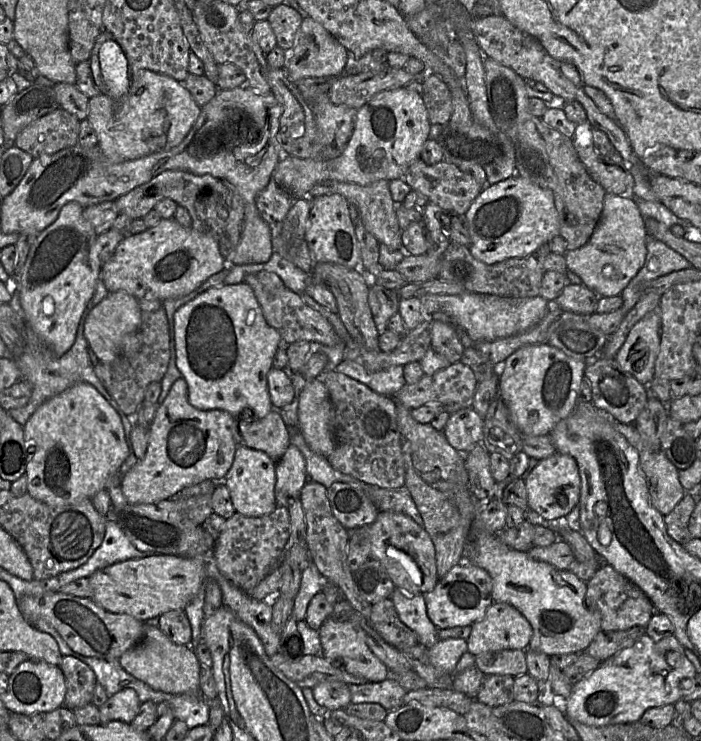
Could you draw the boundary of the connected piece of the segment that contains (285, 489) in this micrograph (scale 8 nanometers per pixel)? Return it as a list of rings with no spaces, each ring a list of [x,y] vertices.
[[[291,444],[276,463],[275,498],[278,506],[288,509],[307,483],[305,460],[299,449]]]

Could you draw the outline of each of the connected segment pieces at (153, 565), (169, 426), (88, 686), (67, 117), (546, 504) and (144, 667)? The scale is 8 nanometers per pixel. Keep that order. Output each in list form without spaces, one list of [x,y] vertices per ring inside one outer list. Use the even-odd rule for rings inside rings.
[[[155,555],[113,564],[89,577],[92,587],[91,599],[108,612],[127,614],[142,622],[159,618],[170,611],[184,610],[205,580],[205,566],[202,557],[207,556]]]
[[[183,377],[171,386],[165,400],[159,404],[149,425],[150,439],[142,460],[123,476],[122,492],[129,504],[153,504],[176,497],[184,488],[204,480],[222,481],[230,470],[237,449],[237,423],[233,415],[221,409],[199,410],[188,401],[188,385]]]
[[[73,656],[63,657],[59,667],[66,682],[63,706],[74,711],[90,704],[97,684],[93,670]]]
[[[59,107],[30,123],[13,143],[34,159],[52,155],[77,144],[80,122],[76,116]]]
[[[556,451],[539,460],[524,482],[528,507],[546,519],[564,517],[579,504],[581,478],[575,459],[568,454]]]
[[[144,623],[143,638],[139,644],[119,658],[120,665],[136,679],[154,690],[169,694],[198,693],[201,663],[195,650],[169,639],[157,626]]]

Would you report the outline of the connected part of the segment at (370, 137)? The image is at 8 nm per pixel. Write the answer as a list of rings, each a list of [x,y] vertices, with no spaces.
[[[407,87],[382,91],[357,110],[353,134],[340,156],[325,160],[283,155],[272,178],[294,199],[308,196],[315,185],[328,181],[369,185],[379,180],[403,179],[409,166],[420,158],[430,127],[419,93]]]

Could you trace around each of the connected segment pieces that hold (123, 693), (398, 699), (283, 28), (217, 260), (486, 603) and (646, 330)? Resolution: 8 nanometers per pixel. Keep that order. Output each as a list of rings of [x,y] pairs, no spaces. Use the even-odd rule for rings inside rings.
[[[124,688],[109,697],[104,705],[99,708],[101,724],[112,721],[132,723],[136,718],[141,702],[134,689]]]
[[[387,677],[381,682],[365,684],[349,684],[351,703],[379,703],[387,711],[397,709],[402,705],[402,699],[407,691],[400,684]]]
[[[287,4],[272,7],[267,21],[275,34],[277,46],[284,50],[292,48],[303,18],[297,9]]]
[[[162,218],[155,226],[141,233],[129,234],[118,244],[111,258],[102,264],[100,279],[109,293],[124,291],[135,298],[159,299],[177,298],[188,294],[211,275],[226,265],[216,240],[207,233],[180,225],[175,219]]]
[[[458,563],[438,579],[435,587],[424,594],[429,619],[438,629],[472,626],[485,615],[493,603],[489,573],[470,563]]]
[[[653,310],[632,327],[614,359],[622,371],[647,386],[653,379],[659,346],[660,315]]]

